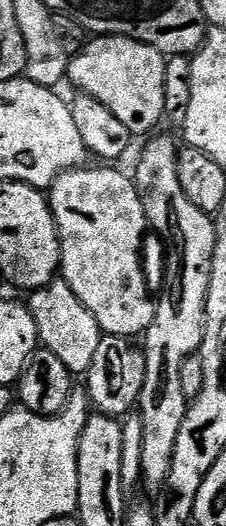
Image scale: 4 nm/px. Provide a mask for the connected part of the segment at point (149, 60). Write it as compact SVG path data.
M98 35L71 56L68 81L93 101L104 103L104 107L108 107L108 111L112 111L112 115L116 115L132 135L150 135L157 130L154 128L158 124L163 124L166 116L165 70L166 58L160 51L131 37Z

